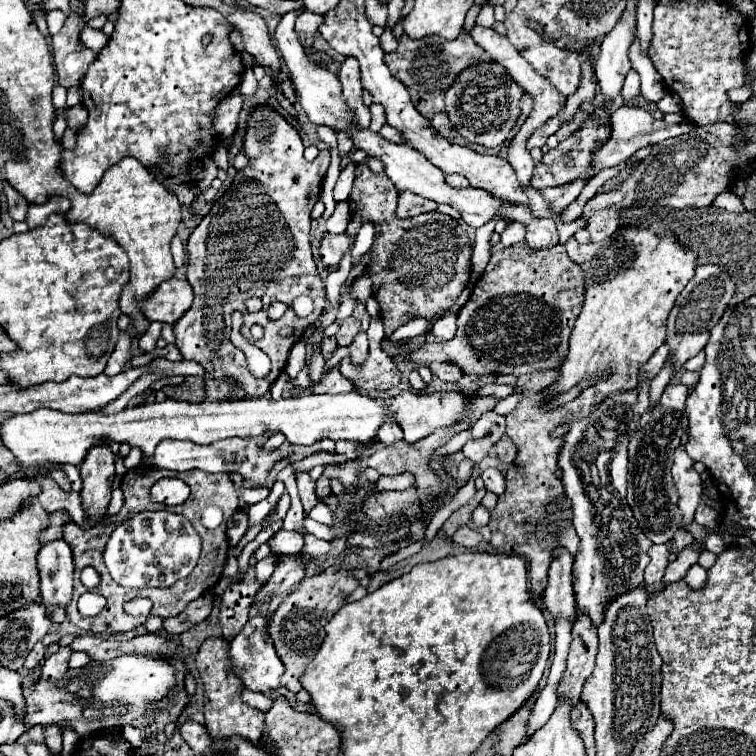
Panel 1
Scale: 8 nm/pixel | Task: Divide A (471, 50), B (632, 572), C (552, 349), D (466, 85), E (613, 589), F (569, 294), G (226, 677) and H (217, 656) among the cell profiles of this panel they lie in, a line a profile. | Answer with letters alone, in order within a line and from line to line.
A
B E
C F
D
G H

